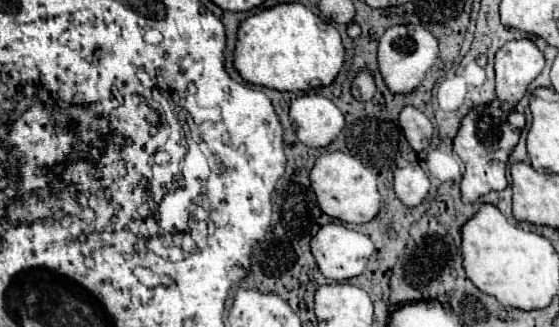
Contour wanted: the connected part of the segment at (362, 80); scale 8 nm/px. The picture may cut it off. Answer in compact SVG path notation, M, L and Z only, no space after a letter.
M362 70L356 76L356 80L352 82L352 96L356 100L360 100L360 102L366 102L366 100L370 100L374 96L374 92L376 92L376 86L374 86L372 74L368 70Z

